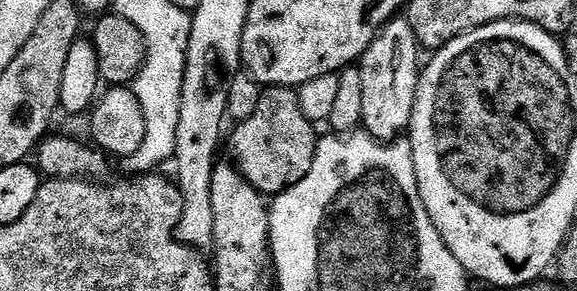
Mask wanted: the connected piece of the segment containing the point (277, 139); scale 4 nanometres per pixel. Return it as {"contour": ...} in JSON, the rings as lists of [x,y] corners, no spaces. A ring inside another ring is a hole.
{"contour":[[[267,87],[260,94],[257,113],[249,119],[244,119],[238,124],[235,136],[231,139],[231,147],[235,150],[233,156],[238,169],[265,197],[278,197],[297,185],[307,176],[309,169],[313,169],[315,150],[319,147],[319,139],[315,131],[316,124],[311,123],[305,115],[299,100],[298,90],[289,87]]]}

